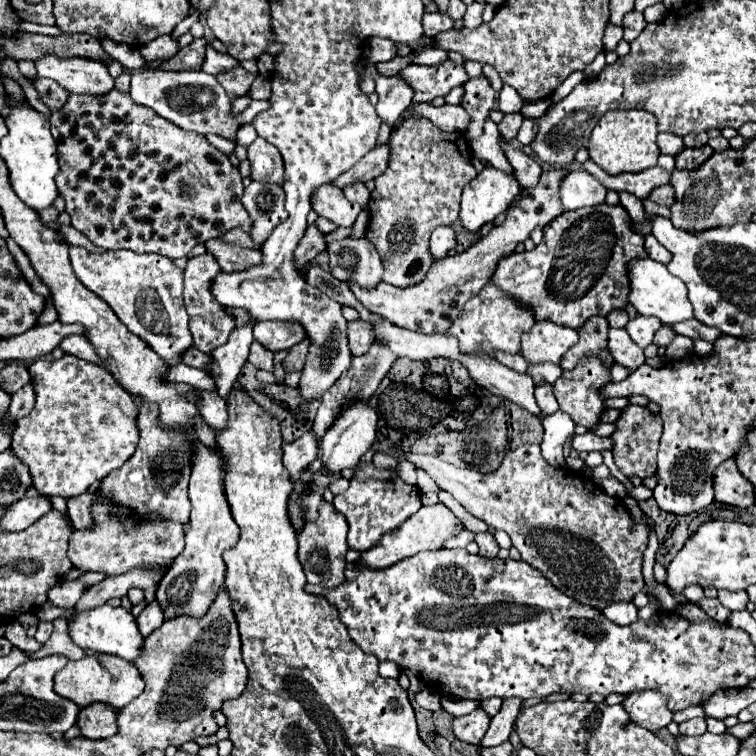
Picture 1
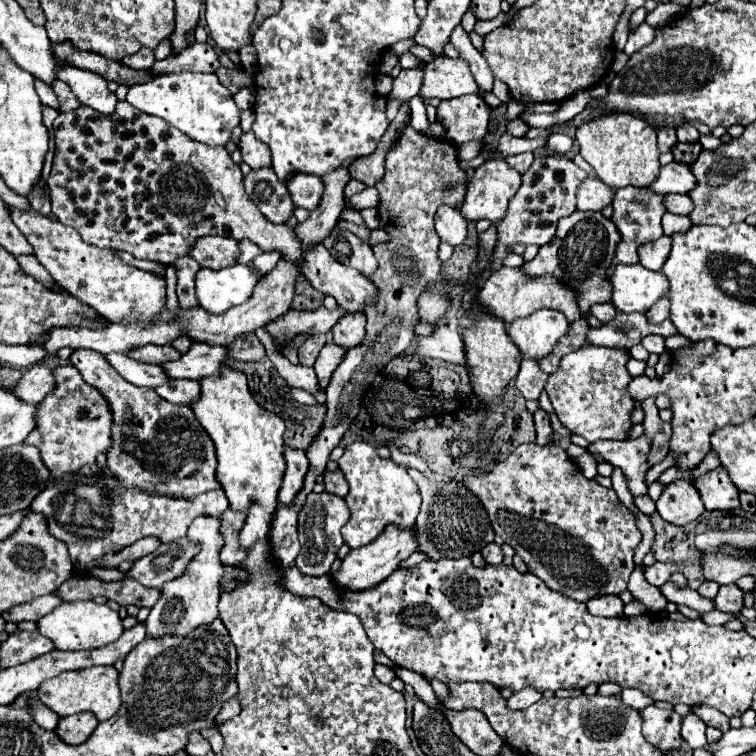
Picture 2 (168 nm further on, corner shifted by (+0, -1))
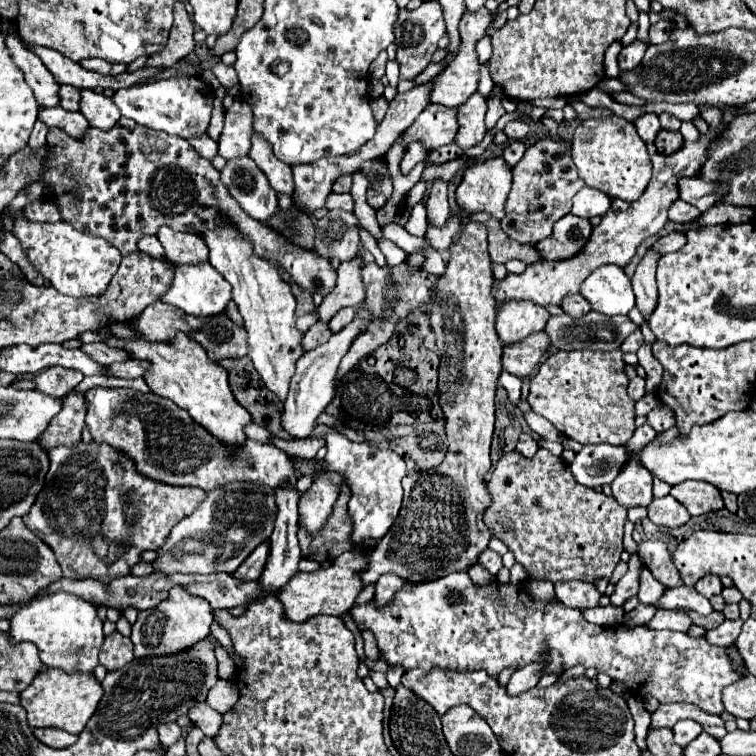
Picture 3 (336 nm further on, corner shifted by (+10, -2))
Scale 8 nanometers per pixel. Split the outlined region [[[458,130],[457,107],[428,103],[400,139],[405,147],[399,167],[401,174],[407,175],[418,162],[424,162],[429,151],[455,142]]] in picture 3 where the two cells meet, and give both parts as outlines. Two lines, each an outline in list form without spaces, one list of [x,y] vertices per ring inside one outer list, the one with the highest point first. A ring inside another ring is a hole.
[[[428,103],[416,121],[403,132],[400,142],[407,147],[410,142],[420,141],[432,151],[455,142],[458,130],[457,107]]]
[[[420,141],[410,142],[410,145],[405,147],[405,153],[400,161],[401,174],[407,175],[410,170],[418,164],[418,162],[424,162],[429,154],[429,150],[425,148]]]

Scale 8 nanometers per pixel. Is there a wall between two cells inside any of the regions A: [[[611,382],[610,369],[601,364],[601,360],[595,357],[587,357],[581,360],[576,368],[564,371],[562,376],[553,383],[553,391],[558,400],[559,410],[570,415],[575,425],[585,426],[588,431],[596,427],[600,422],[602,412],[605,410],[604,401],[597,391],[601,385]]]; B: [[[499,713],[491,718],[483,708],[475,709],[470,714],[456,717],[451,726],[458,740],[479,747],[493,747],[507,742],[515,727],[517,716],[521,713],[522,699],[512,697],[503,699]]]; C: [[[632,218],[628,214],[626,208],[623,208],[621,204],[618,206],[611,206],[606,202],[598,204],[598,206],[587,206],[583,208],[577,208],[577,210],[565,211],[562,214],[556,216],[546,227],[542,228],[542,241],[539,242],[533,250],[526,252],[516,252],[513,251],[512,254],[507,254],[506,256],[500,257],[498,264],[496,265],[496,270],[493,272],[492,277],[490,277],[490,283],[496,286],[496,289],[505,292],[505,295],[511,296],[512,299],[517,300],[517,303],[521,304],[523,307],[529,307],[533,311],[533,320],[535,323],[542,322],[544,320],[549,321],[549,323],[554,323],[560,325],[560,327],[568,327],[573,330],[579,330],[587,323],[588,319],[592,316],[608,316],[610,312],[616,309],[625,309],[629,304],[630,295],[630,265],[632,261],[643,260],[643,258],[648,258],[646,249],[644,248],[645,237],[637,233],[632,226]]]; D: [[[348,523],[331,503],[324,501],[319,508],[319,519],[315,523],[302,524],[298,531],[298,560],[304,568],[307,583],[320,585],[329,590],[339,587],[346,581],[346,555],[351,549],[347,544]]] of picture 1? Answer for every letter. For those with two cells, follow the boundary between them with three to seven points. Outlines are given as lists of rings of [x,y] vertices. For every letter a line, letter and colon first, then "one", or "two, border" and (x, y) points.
A: one
B: two, border (491, 718), (486, 731), (479, 744)
C: one
D: one

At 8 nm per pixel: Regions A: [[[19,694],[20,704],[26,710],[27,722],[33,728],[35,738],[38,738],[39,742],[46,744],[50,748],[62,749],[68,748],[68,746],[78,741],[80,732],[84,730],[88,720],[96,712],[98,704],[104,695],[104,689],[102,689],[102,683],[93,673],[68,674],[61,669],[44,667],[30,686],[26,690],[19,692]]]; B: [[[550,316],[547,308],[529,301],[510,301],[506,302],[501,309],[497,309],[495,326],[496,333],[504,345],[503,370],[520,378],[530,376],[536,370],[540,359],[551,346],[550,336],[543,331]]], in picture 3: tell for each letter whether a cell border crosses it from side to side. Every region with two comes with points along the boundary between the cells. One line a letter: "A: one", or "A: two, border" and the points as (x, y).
A: two, border (33, 729), (50, 726), (78, 735)
B: two, border (543, 331), (532, 333), (519, 342), (509, 343), (504, 346)

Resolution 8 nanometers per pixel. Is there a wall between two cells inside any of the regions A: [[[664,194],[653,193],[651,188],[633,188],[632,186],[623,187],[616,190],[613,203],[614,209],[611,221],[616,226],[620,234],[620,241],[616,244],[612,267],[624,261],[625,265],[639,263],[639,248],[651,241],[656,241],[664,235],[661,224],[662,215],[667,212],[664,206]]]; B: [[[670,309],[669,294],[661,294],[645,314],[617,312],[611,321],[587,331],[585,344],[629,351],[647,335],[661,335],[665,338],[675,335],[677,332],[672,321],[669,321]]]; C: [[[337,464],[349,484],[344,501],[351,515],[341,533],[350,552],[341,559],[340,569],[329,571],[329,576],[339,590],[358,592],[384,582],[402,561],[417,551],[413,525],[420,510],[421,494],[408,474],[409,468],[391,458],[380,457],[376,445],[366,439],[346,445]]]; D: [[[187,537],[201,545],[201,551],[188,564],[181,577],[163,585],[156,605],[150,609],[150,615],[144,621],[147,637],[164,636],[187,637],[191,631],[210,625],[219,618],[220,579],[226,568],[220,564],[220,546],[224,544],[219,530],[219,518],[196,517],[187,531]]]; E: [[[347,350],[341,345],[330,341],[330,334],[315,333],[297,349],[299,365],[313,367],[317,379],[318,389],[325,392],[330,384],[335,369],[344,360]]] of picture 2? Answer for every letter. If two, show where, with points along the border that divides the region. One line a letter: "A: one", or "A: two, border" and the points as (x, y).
A: one
B: two, border (645, 313), (645, 317), (654, 324), (666, 318), (668, 319)
C: two, border (412, 527), (400, 528), (389, 524), (374, 540), (363, 546), (350, 549)
D: one
E: two, border (329, 341), (319, 350), (313, 366)

